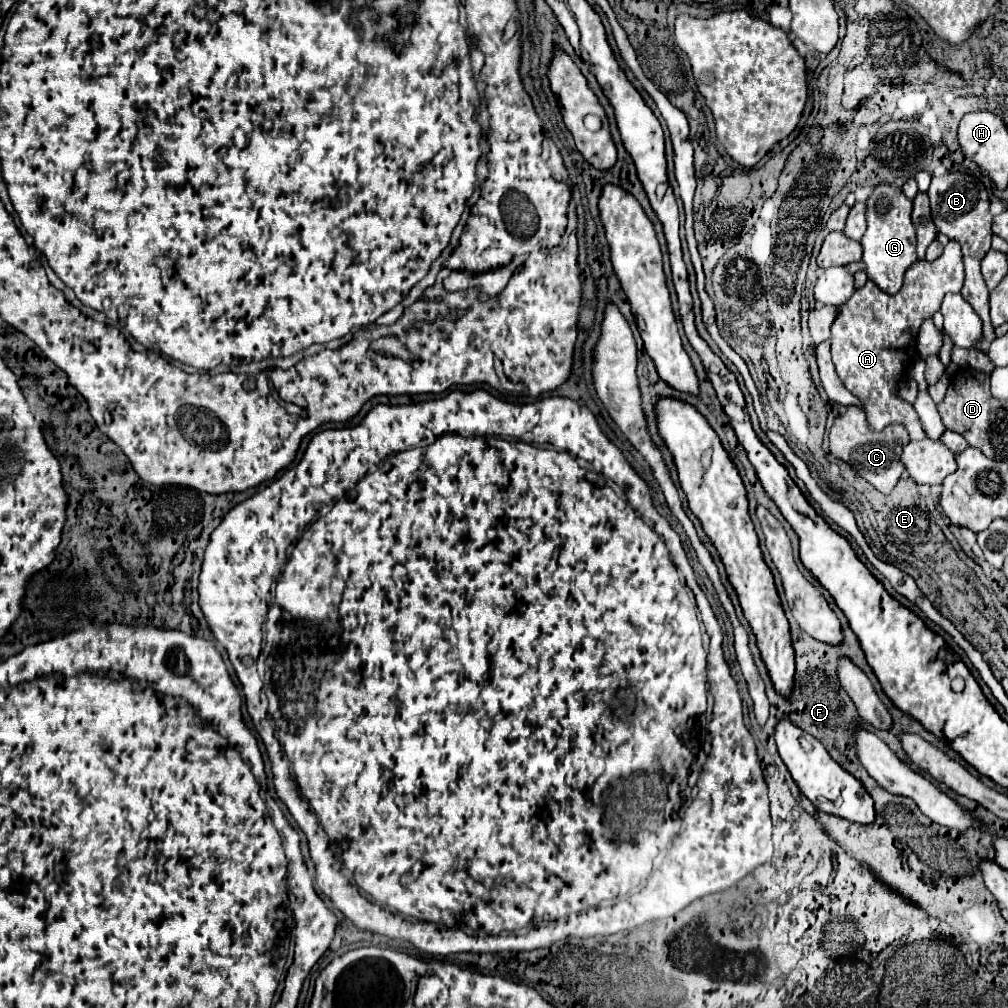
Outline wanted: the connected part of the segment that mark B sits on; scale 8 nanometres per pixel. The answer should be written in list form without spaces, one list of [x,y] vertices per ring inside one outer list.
[[[948,172],[946,176],[932,176],[932,184],[928,188],[930,196],[930,208],[932,208],[932,220],[936,224],[936,230],[940,234],[946,234],[950,240],[956,240],[962,246],[962,256],[964,256],[964,268],[966,268],[966,280],[962,288],[962,296],[970,302],[970,306],[976,310],[976,314],[984,322],[984,340],[982,340],[982,352],[990,346],[990,340],[994,338],[994,326],[990,324],[990,314],[988,314],[988,288],[984,284],[982,272],[980,280],[976,280],[976,270],[980,270],[980,260],[984,254],[990,250],[990,236],[992,236],[992,214],[988,210],[988,194],[984,184],[966,174],[966,172]]]

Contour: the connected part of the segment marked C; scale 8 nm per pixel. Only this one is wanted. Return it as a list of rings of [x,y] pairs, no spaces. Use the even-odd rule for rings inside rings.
[[[848,406],[844,414],[836,416],[830,428],[830,454],[848,462],[864,480],[868,480],[882,494],[890,494],[890,490],[896,486],[904,470],[900,462],[900,454],[908,442],[910,438],[904,426],[892,424],[880,432],[872,432],[870,428],[866,428],[866,416],[858,406]]]

